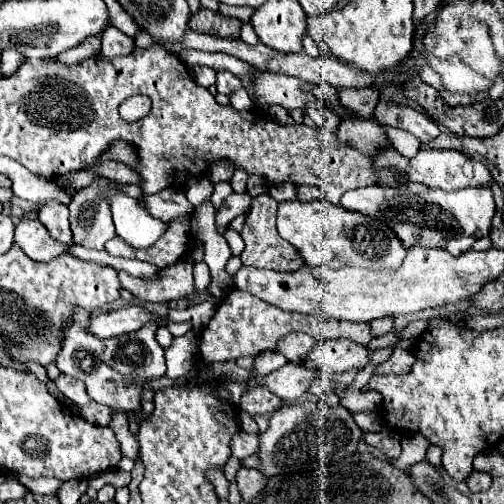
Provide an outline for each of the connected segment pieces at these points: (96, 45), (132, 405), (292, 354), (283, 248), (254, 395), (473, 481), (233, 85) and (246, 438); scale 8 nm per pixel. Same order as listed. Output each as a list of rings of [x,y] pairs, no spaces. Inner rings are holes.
[[[96,35],[96,37],[86,37],[78,47],[74,49],[68,49],[66,53],[60,53],[58,59],[72,65],[72,63],[78,63],[78,61],[84,61],[88,57],[94,57],[100,53],[100,39],[102,35]]]
[[[80,309],[74,313],[74,323],[64,335],[64,347],[60,351],[60,357],[56,359],[56,365],[62,373],[68,373],[70,377],[80,379],[86,385],[88,395],[102,405],[112,407],[114,411],[138,411],[140,409],[140,391],[142,383],[148,379],[162,377],[166,371],[164,363],[164,349],[156,341],[156,329],[158,325],[148,323],[146,327],[118,337],[92,337],[88,333],[88,321],[90,313]]]
[[[292,333],[284,339],[278,341],[278,351],[288,357],[288,361],[292,363],[308,363],[308,353],[318,345],[320,341],[314,339],[312,335],[304,335],[304,333]]]
[[[258,195],[252,201],[252,207],[246,215],[246,223],[242,229],[242,239],[246,243],[240,259],[242,265],[246,267],[260,267],[260,269],[272,269],[272,271],[296,271],[304,265],[304,259],[300,257],[300,253],[288,243],[284,241],[278,231],[276,231],[276,209],[278,209],[278,201],[272,199],[270,195]]]
[[[258,387],[250,389],[240,399],[240,409],[250,413],[252,417],[264,415],[264,413],[274,413],[278,407],[282,407],[282,401],[276,395],[272,395],[270,391],[258,389]]]
[[[474,471],[474,473],[466,479],[466,485],[470,487],[472,493],[484,491],[484,489],[488,489],[488,485],[492,485],[492,477],[490,477],[488,473],[478,473],[478,471]]]
[[[218,71],[218,77],[216,77],[216,89],[218,89],[218,93],[230,95],[230,93],[234,93],[240,87],[242,85],[240,85],[240,79],[238,77],[234,77],[228,71]]]
[[[236,433],[232,439],[232,455],[238,459],[246,459],[250,455],[256,455],[258,449],[258,435],[256,433]]]

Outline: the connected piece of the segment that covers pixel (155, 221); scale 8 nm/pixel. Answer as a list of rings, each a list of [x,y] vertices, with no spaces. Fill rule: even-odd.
[[[122,193],[108,197],[112,197],[110,209],[112,209],[116,233],[134,249],[152,247],[168,231],[168,223],[160,221],[158,217],[152,217],[144,209],[142,201]]]

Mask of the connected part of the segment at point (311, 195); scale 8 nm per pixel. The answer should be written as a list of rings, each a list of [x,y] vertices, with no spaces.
[[[302,185],[302,187],[298,187],[298,199],[300,199],[300,201],[322,199],[322,191],[320,191],[316,185]]]

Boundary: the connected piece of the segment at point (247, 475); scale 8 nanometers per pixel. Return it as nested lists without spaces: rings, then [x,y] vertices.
[[[240,467],[238,475],[236,475],[236,483],[238,489],[242,493],[244,501],[252,501],[268,483],[268,477],[264,477],[258,469],[248,469],[248,467]]]

